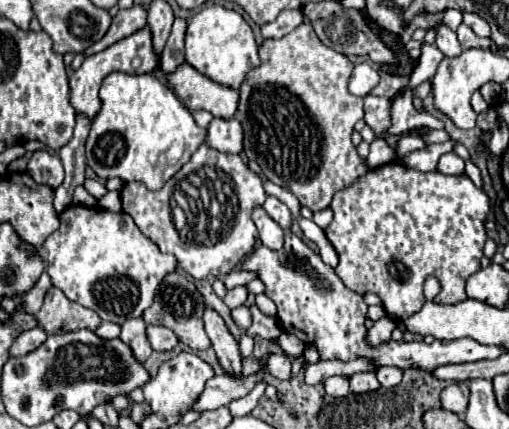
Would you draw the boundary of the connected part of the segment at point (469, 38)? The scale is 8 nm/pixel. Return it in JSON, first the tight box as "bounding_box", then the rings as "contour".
{"bounding_box":[458,24,492,50],"contour":[[[460,24],[460,26],[458,26],[458,40],[460,40],[462,50],[468,50],[468,48],[484,48],[484,50],[486,50],[486,48],[490,48],[490,44],[492,44],[492,40],[476,36],[466,24]]]}

